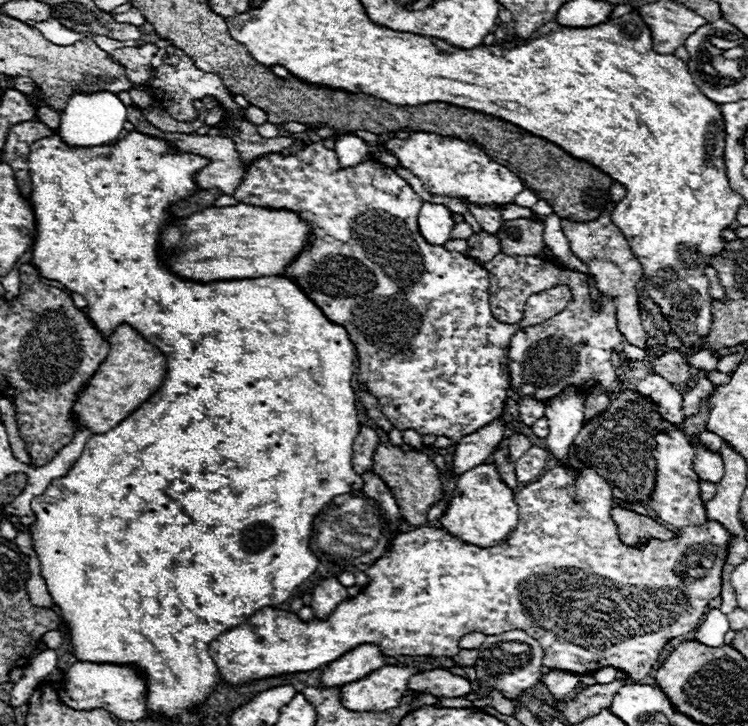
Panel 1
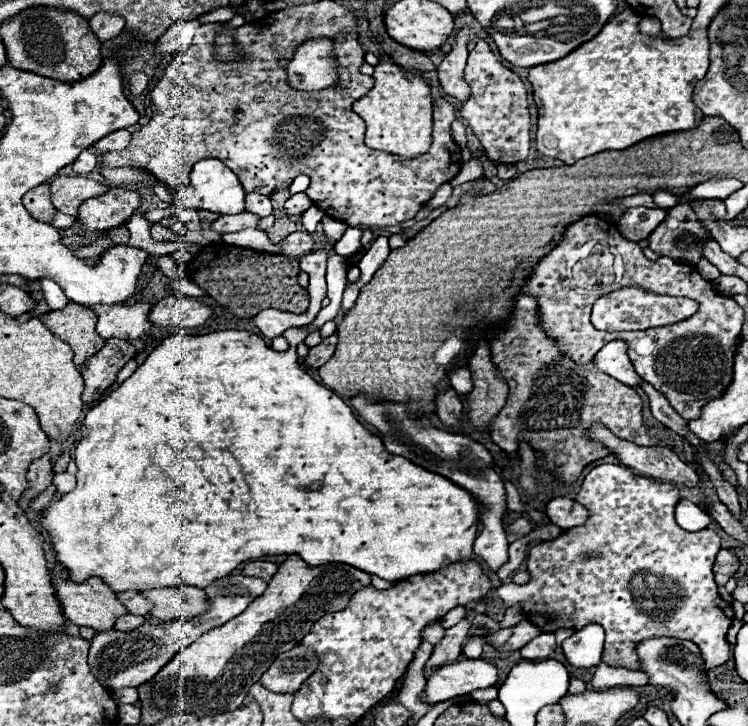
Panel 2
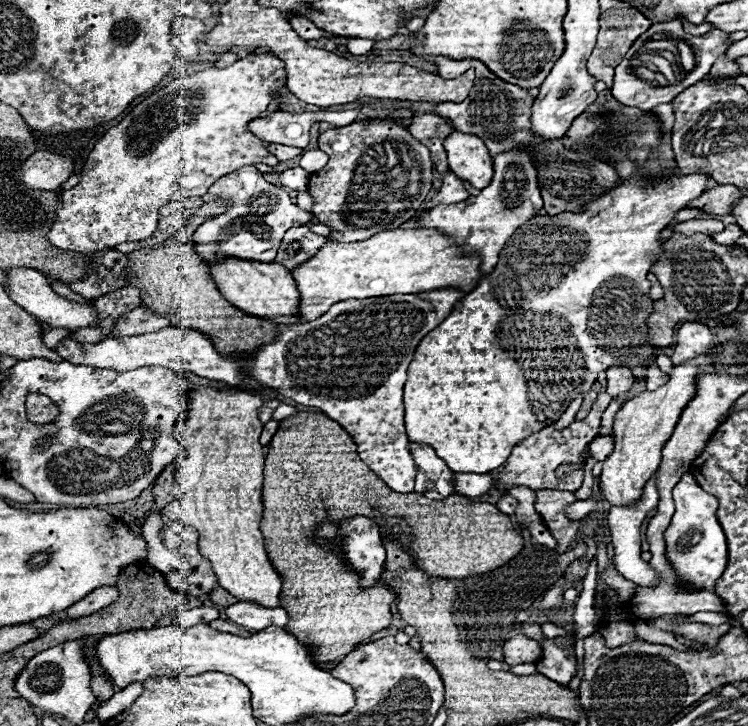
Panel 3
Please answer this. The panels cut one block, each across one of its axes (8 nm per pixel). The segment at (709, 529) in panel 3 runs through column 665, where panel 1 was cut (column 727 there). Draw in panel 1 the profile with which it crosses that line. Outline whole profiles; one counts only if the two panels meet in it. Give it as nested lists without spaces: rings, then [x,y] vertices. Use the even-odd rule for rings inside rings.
[[[556,466],[550,468],[544,476],[540,476],[538,482],[524,486],[520,492],[516,492],[516,502],[520,506],[520,516],[518,516],[518,528],[506,538],[502,540],[498,546],[492,548],[478,548],[474,544],[462,542],[460,538],[448,534],[442,528],[416,528],[410,532],[400,532],[394,538],[394,546],[392,552],[388,552],[382,560],[374,562],[366,574],[368,574],[368,588],[364,588],[356,598],[346,600],[346,604],[340,604],[334,614],[328,620],[318,620],[314,618],[312,622],[302,622],[298,620],[298,616],[294,612],[284,612],[284,610],[276,610],[276,608],[262,608],[258,610],[246,624],[232,628],[230,632],[222,634],[220,640],[216,640],[210,646],[210,654],[214,658],[214,662],[218,664],[218,672],[220,676],[228,682],[228,684],[244,684],[248,680],[256,680],[256,678],[266,678],[266,676],[278,676],[278,674],[292,674],[292,672],[308,672],[308,670],[316,670],[320,666],[326,666],[330,662],[334,662],[336,658],[340,658],[342,654],[346,654],[348,650],[360,646],[360,644],[378,644],[388,656],[456,656],[460,652],[460,638],[470,634],[470,632],[482,632],[486,636],[490,634],[498,634],[498,632],[506,632],[506,630],[524,630],[526,634],[534,636],[544,650],[544,666],[550,670],[568,670],[568,672],[578,672],[578,674],[590,674],[596,672],[604,666],[612,666],[616,670],[622,670],[628,678],[634,680],[642,680],[646,678],[656,666],[658,666],[658,656],[662,652],[662,648],[666,646],[668,640],[688,634],[692,630],[698,628],[702,616],[706,614],[706,606],[712,598],[716,598],[720,594],[720,582],[722,582],[722,566],[726,560],[726,542],[730,538],[730,534],[726,532],[726,528],[720,522],[708,520],[702,526],[688,526],[682,528],[680,534],[670,540],[670,542],[662,542],[662,540],[652,540],[646,550],[628,550],[628,546],[624,546],[620,542],[618,536],[618,526],[612,520],[610,511],[615,505],[614,497],[608,482],[598,476],[594,470],[584,468],[584,470],[572,470],[572,468],[564,468],[564,466]],[[654,586],[658,590],[662,590],[664,594],[654,594]],[[668,588],[668,590],[664,590]],[[628,618],[628,620],[626,620]],[[582,652],[582,654],[580,654]],[[586,656],[586,658],[584,658]]]

